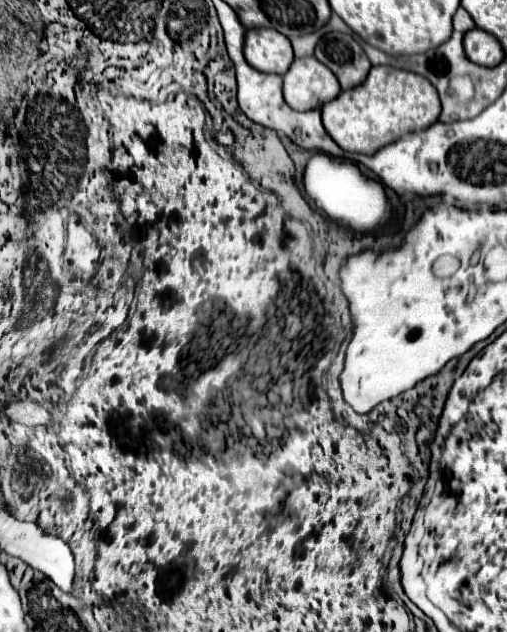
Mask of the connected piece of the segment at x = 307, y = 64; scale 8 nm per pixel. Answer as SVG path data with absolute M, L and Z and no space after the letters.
M314 56L294 58L284 78L284 98L292 110L314 110L340 94L340 84L330 68Z

